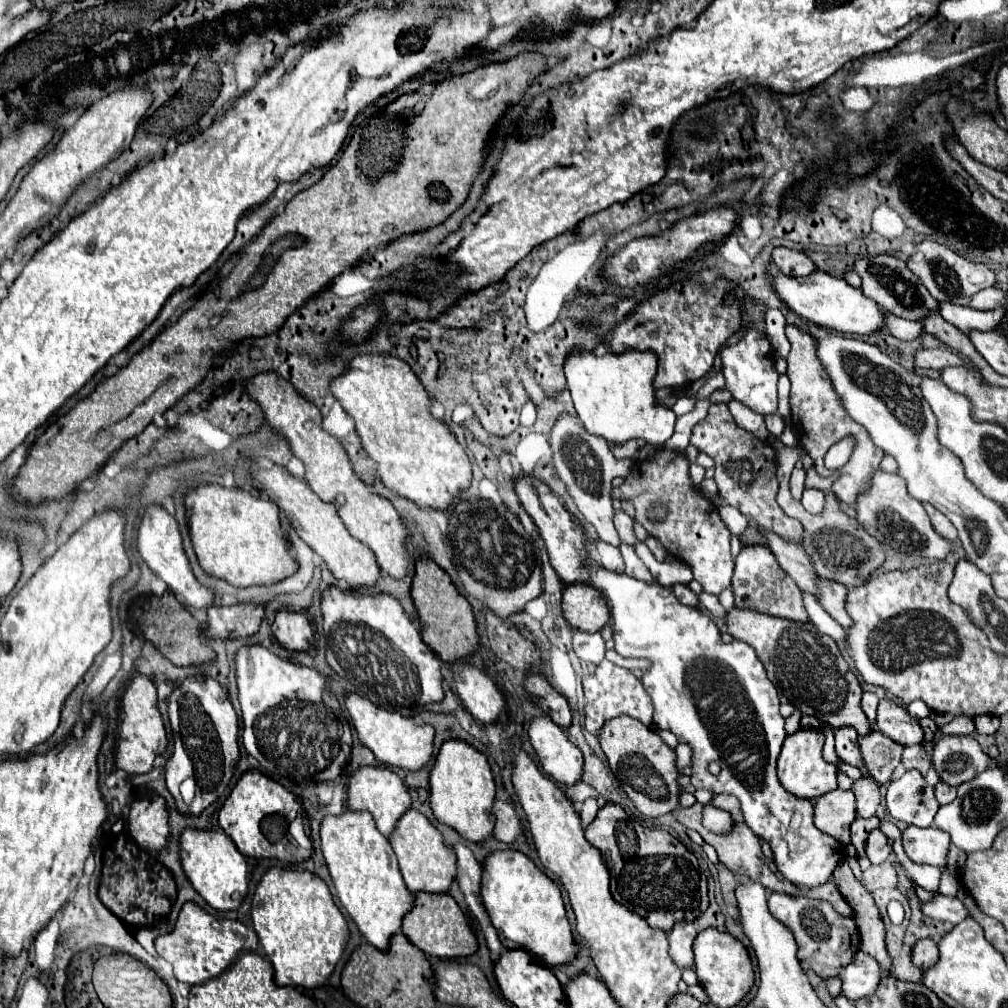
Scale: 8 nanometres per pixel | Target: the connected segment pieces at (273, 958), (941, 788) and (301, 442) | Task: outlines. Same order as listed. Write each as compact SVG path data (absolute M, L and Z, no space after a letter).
M283 867L267 869L251 901L251 921L259 945L273 965L277 985L321 985L333 973L345 941L349 939L347 923L331 899L329 887L321 877L309 871Z
M939 781L939 783L935 785L935 797L937 797L939 805L949 803L949 801L955 797L955 793L957 793L957 789L951 787L951 785L947 785L947 783L943 783L943 781Z
M273 371L257 373L255 377L243 381L243 391L249 395L249 399L259 403L271 431L275 435L281 435L287 441L291 453L299 461L303 461L305 479L309 487L327 503L337 501L337 497L345 499L339 507L339 517L343 519L349 533L375 553L377 563L385 573L389 573L395 579L405 577L413 569L413 559L403 553L407 527L403 525L389 499L373 493L371 487L353 473L345 447L333 435L323 431L321 411L313 403L303 399L289 381L281 379L281 375Z

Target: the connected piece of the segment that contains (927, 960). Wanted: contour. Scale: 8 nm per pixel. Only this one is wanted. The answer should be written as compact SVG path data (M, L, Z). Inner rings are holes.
M919 939L915 945L913 945L913 951L911 951L911 959L913 959L913 965L919 967L921 971L927 971L933 963L937 963L939 959L939 949L937 949L937 943L933 939Z

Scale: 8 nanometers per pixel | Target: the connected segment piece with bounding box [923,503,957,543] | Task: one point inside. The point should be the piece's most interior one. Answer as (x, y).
(941, 524)

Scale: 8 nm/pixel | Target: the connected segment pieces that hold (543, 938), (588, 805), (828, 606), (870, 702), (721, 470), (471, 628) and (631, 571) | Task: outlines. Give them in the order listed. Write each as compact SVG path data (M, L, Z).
M505 849L487 855L483 863L481 899L503 947L525 949L551 967L569 963L577 949L559 887L521 851Z
M587 799L587 801L583 801L583 807L581 807L581 821L583 821L583 827L587 827L593 819L595 819L595 815L597 815L597 801L595 799Z
M819 577L817 579L817 589L819 589L819 603L823 605L823 609L845 629L849 627L849 615L845 615L843 603L845 603L845 595L847 595L847 587L829 579Z
M863 691L863 697L861 697L861 707L865 711L865 715L869 717L871 723L875 723L875 711L877 711L877 705L879 705L879 699L875 693L869 693L869 691Z
M711 403L707 417L693 427L691 445L707 453L715 461L715 481L719 493L727 505L735 505L747 519L753 519L759 527L769 529L783 539L801 541L801 525L787 517L775 501L779 483L775 477L775 451L769 443L757 439L753 433L735 425L727 403Z
M419 555L415 563L415 575L411 585L411 597L419 615L423 641L443 659L457 661L479 647L479 637L475 631L475 619L469 601L457 591L451 577L427 555Z
M621 545L619 547L623 559L625 559L625 573L629 577L635 577L635 579L641 579L641 581L655 581L653 575L649 573L649 569L645 567L645 563L637 557L635 549L629 547L629 545Z

